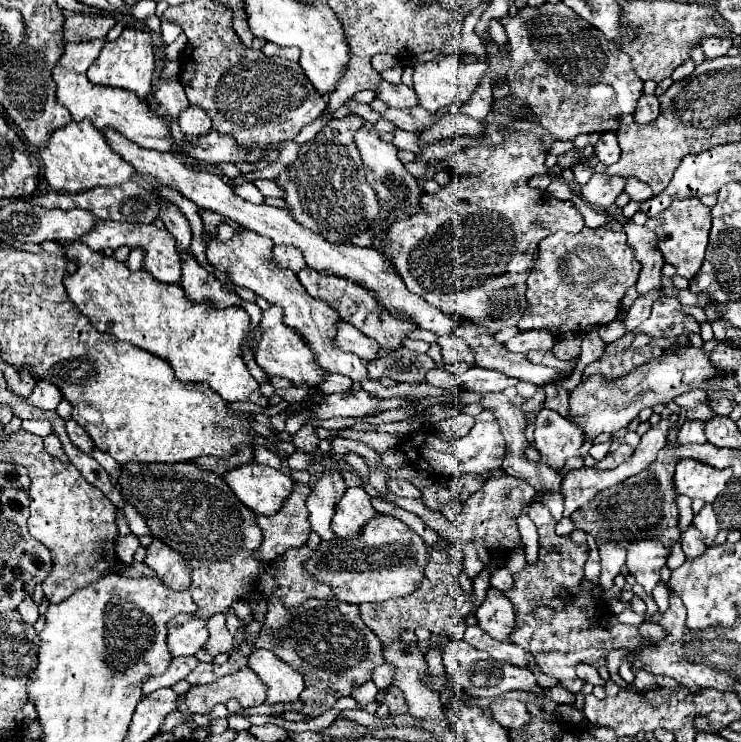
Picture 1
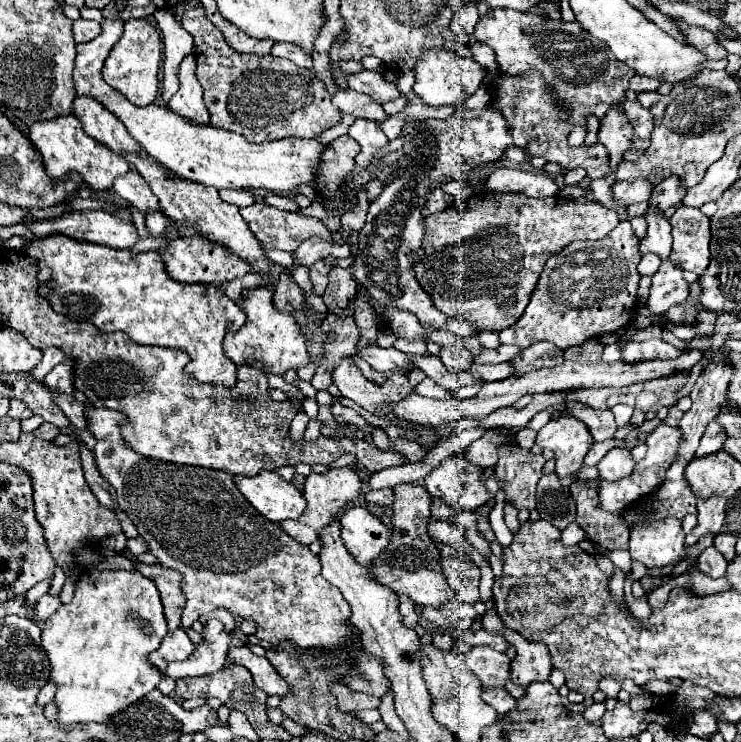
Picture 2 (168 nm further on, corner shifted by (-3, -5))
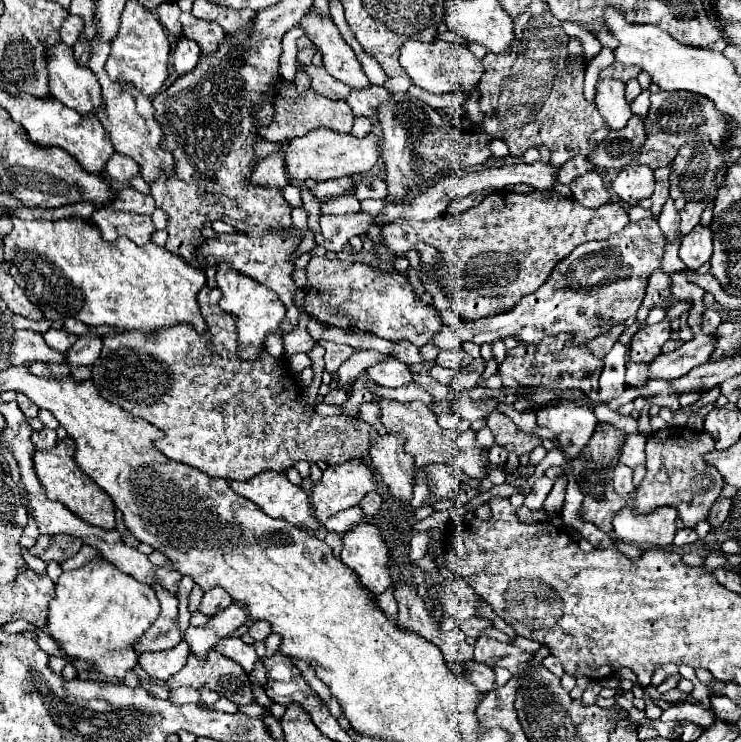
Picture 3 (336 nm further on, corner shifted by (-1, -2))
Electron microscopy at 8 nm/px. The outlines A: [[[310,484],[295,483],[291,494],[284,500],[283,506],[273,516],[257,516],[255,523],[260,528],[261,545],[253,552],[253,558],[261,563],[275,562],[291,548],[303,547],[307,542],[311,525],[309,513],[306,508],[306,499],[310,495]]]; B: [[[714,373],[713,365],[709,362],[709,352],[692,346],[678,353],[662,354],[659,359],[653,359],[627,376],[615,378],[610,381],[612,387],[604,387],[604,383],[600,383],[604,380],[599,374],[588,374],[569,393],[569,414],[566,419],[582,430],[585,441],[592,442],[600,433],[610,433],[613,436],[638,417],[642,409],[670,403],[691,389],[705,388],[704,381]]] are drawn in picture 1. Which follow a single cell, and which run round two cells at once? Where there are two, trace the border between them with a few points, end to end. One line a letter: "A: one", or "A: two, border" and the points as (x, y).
A: one
B: one

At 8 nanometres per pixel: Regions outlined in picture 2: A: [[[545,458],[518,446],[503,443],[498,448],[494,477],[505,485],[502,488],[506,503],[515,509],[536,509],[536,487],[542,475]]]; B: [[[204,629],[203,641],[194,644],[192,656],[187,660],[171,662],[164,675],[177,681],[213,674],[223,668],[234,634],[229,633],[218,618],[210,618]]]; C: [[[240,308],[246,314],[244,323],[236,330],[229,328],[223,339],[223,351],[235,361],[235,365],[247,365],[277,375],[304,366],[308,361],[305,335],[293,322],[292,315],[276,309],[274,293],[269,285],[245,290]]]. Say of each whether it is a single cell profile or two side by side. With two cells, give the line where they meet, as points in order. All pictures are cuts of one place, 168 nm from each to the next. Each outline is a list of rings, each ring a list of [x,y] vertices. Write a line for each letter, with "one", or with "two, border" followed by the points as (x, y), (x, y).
A: one
B: one
C: one

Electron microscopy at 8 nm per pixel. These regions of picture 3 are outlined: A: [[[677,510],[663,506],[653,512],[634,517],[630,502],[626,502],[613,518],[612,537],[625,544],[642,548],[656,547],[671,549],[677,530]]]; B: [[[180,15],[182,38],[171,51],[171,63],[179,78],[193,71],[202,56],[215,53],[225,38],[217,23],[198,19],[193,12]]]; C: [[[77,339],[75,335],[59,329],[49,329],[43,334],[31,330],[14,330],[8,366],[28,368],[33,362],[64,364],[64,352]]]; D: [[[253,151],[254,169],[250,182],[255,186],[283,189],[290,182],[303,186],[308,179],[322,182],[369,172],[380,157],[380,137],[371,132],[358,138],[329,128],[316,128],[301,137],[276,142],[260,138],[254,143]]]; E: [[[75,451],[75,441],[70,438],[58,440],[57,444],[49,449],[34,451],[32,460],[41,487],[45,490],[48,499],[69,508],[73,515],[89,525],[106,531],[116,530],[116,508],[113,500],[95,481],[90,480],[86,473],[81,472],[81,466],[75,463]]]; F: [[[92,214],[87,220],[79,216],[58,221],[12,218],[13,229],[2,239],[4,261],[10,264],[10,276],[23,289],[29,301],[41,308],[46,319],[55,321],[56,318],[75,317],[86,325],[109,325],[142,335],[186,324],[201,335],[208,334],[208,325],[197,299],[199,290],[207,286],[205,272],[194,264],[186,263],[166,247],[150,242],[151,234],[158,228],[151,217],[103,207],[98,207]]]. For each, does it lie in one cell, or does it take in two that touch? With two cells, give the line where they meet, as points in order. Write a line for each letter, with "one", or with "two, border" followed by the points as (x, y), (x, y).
A: one
B: two, border (182, 37), (185, 36), (192, 39), (198, 46), (201, 56)
C: two, border (42, 334), (42, 339), (48, 346), (63, 353)
D: two, border (254, 166), (269, 154), (277, 152), (282, 157), (284, 172), (289, 182)
E: one
F: two, border (87, 219), (109, 242), (122, 236), (140, 245), (149, 242)

